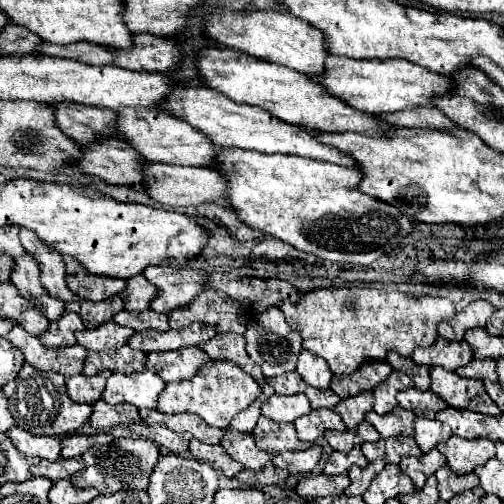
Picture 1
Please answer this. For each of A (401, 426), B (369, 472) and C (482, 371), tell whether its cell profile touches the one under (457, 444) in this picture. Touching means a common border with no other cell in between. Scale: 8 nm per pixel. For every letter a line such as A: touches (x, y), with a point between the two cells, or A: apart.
A: apart
B: apart
C: apart

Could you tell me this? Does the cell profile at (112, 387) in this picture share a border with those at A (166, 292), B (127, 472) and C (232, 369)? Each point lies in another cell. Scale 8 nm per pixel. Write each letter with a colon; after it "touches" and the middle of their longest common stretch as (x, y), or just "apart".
A: apart
B: apart
C: touches (159, 395)

